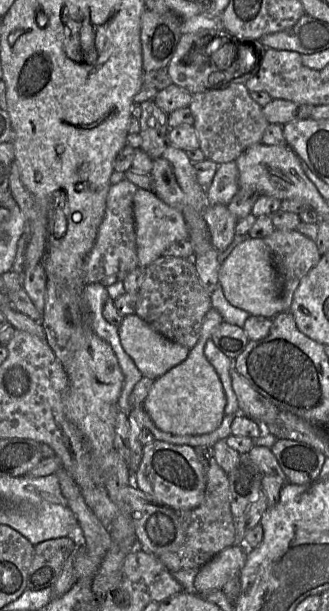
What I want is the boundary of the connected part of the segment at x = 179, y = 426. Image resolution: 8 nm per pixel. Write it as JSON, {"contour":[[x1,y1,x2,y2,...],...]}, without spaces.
{"contour":[[211,307,204,317,200,337,187,358,154,380,143,408,161,431,173,435,202,435,216,430,221,424,225,416,226,396,218,373,205,357,204,347,222,322,225,321,221,314]]}

